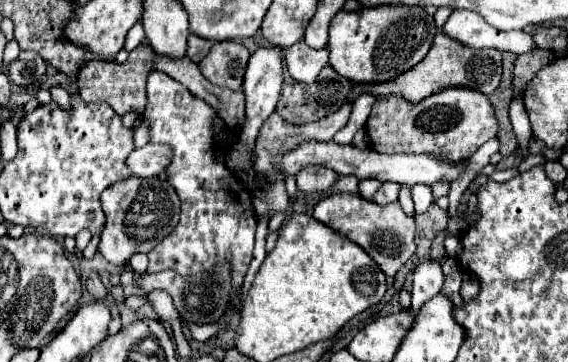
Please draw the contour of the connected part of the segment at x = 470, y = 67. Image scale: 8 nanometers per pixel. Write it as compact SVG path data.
M437 33L433 47L429 49L427 57L413 69L409 69L405 75L389 81L389 83L375 83L375 85L355 85L353 91L349 93L347 101L355 101L361 93L375 93L379 97L385 97L389 93L399 93L405 95L405 99L417 103L431 95L433 91L439 91L441 87L473 87L485 95L491 95L501 83L501 51L497 49L471 49L467 45L461 45L459 41L453 41L445 33Z

